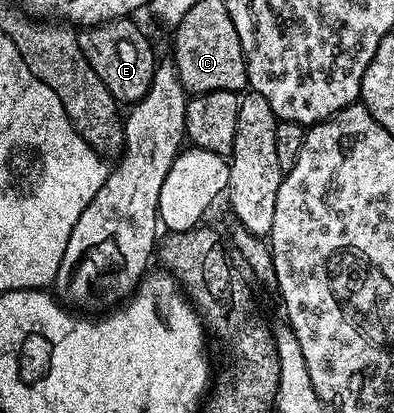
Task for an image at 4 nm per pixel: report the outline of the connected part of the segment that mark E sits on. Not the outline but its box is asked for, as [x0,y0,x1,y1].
[77,18,154,106]

